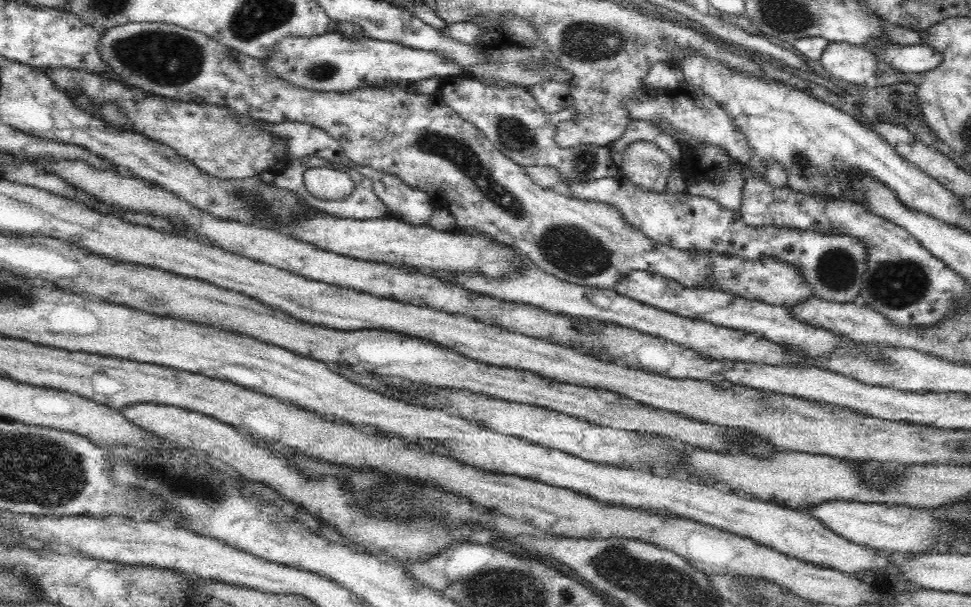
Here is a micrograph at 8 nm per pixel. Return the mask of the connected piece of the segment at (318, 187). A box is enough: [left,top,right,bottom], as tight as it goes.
[304,168,355,201]

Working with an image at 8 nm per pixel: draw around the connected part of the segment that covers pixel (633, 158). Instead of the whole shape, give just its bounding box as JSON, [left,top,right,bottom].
[620,141,673,193]

